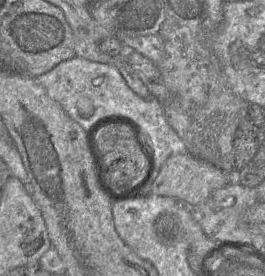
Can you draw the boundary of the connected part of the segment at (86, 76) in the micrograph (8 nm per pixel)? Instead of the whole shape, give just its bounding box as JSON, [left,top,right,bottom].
[35,56,187,175]

